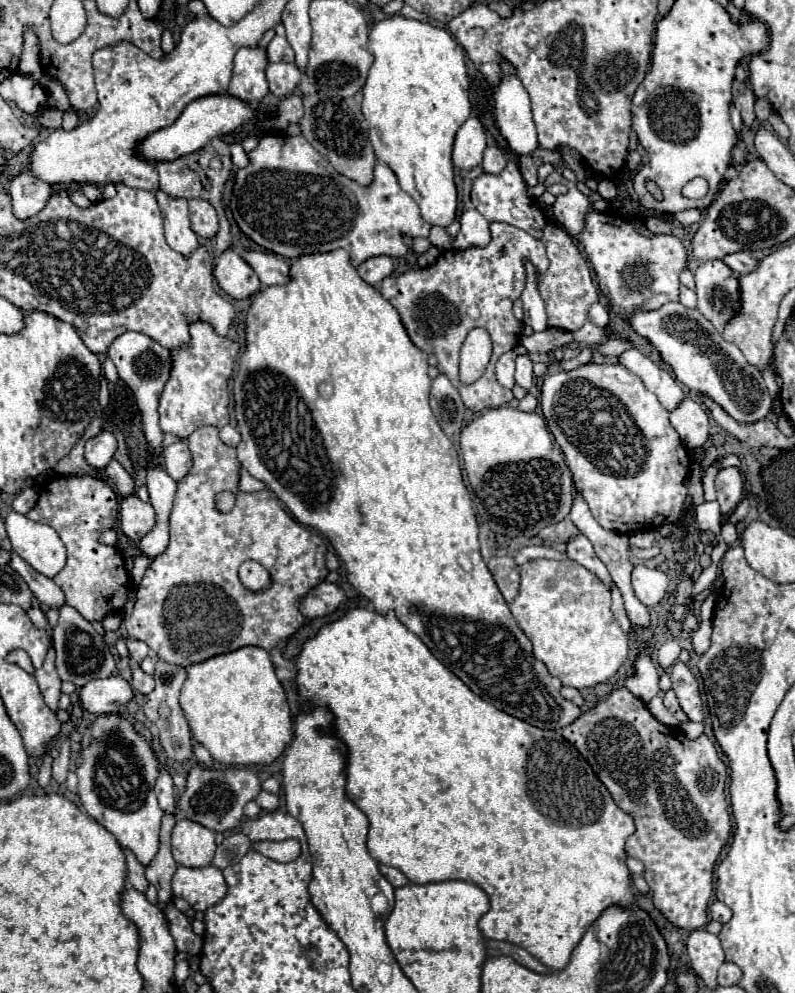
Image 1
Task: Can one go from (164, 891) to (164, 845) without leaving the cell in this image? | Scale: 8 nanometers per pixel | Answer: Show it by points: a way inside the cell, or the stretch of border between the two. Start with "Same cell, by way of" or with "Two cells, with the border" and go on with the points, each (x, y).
Same cell, by way of (164, 868)

